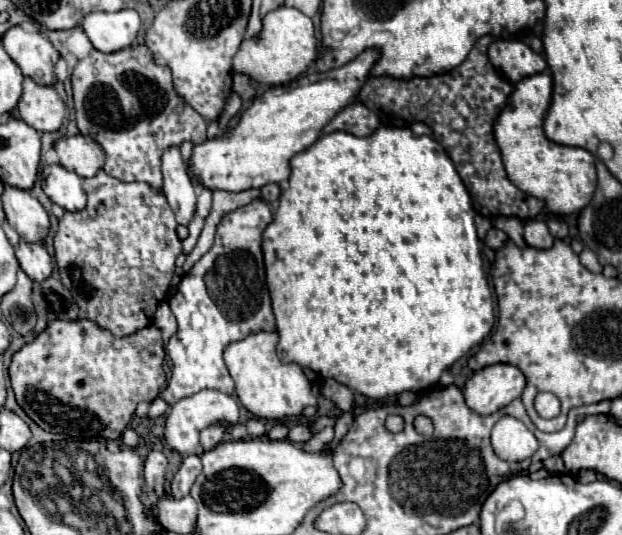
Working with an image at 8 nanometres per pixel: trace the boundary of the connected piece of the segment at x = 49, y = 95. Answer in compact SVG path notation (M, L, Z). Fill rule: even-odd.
M24 78L24 94L18 104L20 118L38 132L56 132L66 116L66 106L52 86L40 86Z

